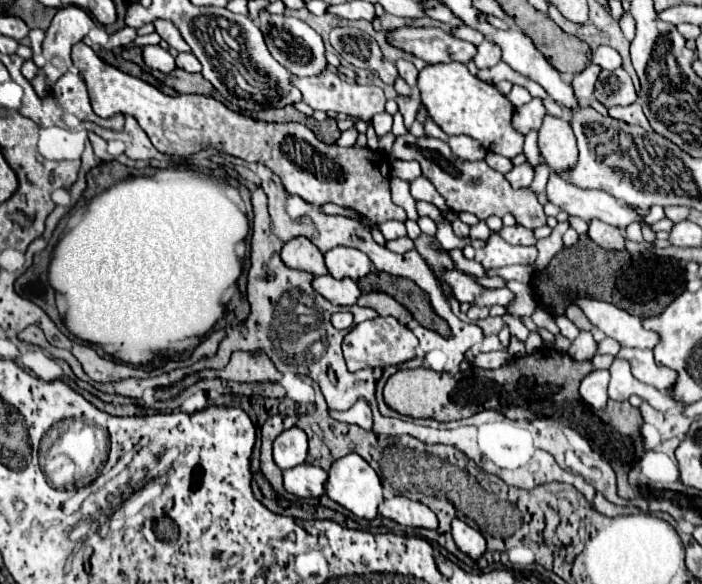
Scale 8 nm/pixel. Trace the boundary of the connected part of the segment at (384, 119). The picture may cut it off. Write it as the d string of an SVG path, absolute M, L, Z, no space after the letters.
M388 113L376 115L376 117L372 119L372 123L374 123L374 127L376 127L378 137L382 137L382 135L386 135L386 133L392 131L392 115L388 115Z

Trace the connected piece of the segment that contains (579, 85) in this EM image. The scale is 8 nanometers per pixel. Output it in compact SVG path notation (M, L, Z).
M592 63L590 67L586 67L582 73L578 73L572 79L572 87L574 87L574 91L576 91L581 104L590 105L594 99L594 83L596 83L600 71L602 71L602 67Z

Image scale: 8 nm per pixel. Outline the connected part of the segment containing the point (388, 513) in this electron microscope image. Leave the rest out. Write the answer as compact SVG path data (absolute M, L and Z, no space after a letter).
M404 495L386 497L380 503L378 511L380 511L380 515L384 515L400 525L406 525L406 527L426 527L426 529L438 527L438 519L430 507L426 507L420 501L412 501Z

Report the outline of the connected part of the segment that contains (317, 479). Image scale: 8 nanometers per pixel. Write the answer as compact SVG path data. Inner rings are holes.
M302 463L292 469L282 471L284 489L298 497L320 497L324 493L326 471L312 463Z

